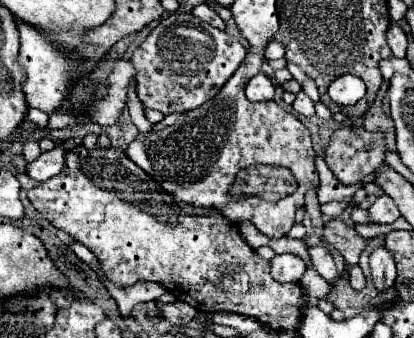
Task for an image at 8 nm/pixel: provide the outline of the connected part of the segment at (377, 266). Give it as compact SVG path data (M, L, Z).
M382 246L376 248L370 256L370 268L372 268L372 278L374 278L374 286L378 292L384 292L388 288L394 286L396 280L396 264L392 254Z

